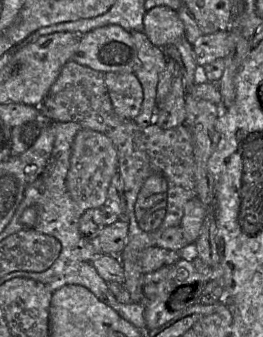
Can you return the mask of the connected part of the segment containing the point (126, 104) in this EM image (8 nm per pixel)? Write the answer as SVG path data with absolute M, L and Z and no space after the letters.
M104 73L104 82L114 112L122 119L134 121L143 102L143 89L135 73Z

